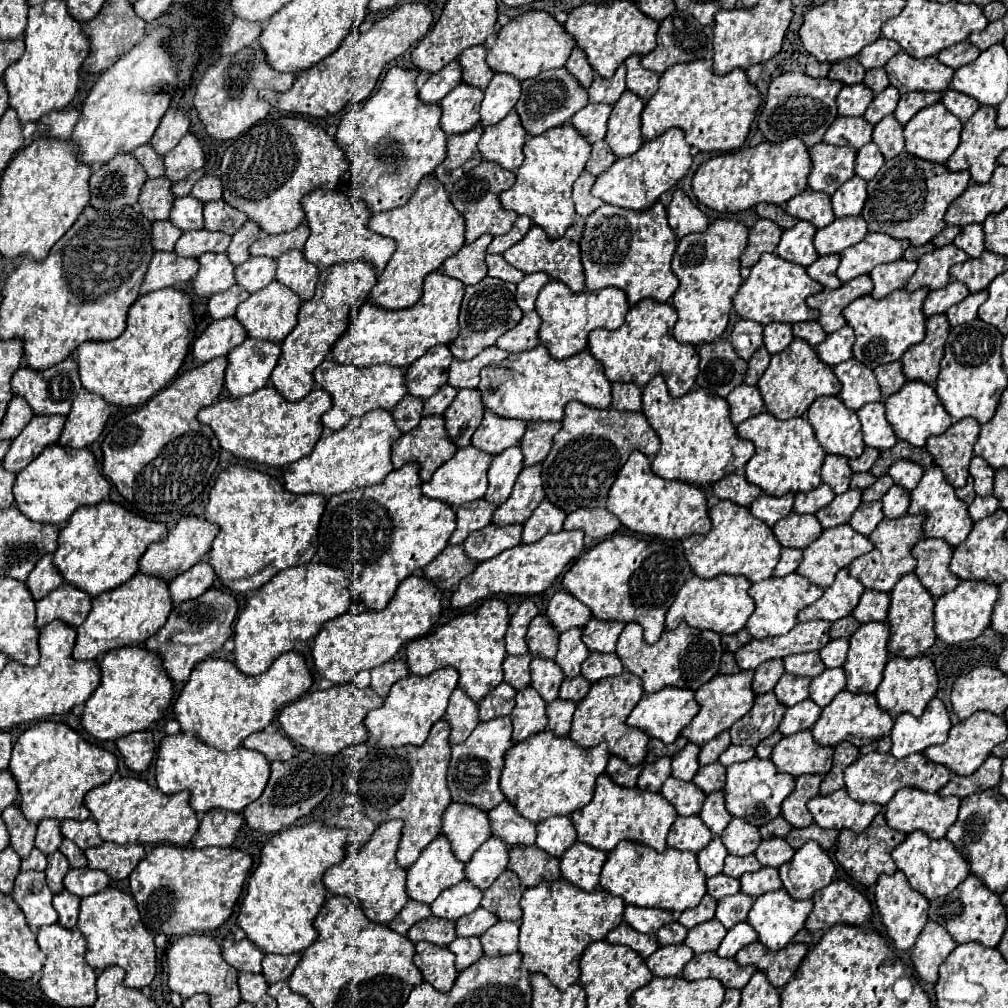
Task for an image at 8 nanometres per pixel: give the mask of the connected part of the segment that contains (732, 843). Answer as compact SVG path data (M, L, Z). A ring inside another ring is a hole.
M736 817L728 823L728 827L724 829L720 837L728 853L738 855L738 857L752 855L762 841L758 827L752 827L752 823L744 823L744 819L736 819Z

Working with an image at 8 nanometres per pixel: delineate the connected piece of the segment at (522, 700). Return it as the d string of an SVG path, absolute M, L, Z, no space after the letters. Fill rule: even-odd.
M532 685L524 687L524 691L518 691L516 707L510 713L514 723L512 739L518 743L534 733L544 731L548 727L548 717L544 715L544 711L546 703L540 699L540 693Z

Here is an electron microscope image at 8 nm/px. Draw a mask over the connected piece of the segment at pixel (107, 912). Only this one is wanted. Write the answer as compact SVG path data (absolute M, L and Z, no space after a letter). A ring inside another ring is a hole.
M106 887L104 891L84 897L80 905L80 917L76 929L86 937L86 961L90 967L102 971L108 965L118 965L126 971L126 987L142 989L152 983L156 975L156 945L154 935L140 923L136 901L130 893L118 887Z

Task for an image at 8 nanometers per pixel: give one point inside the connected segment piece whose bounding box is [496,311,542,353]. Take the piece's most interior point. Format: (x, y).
(524, 336)

